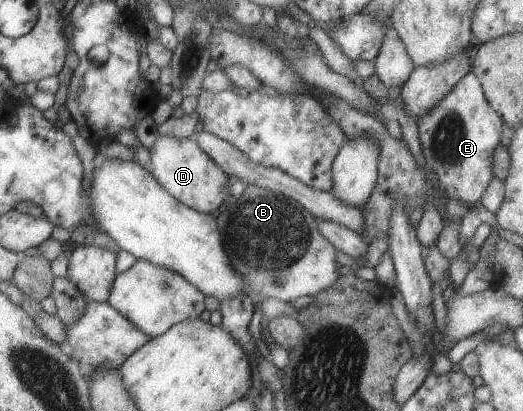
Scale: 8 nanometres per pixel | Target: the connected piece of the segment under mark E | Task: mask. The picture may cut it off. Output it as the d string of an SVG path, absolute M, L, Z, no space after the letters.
M470 71L436 106L418 118L420 152L426 166L436 175L447 198L468 205L480 202L492 180L492 152L500 144L503 122L484 98L476 75Z

